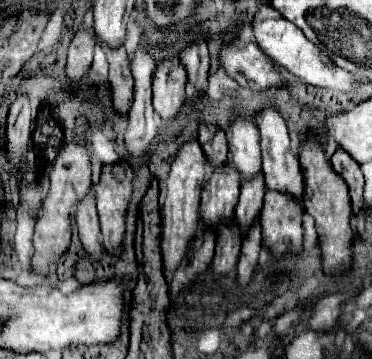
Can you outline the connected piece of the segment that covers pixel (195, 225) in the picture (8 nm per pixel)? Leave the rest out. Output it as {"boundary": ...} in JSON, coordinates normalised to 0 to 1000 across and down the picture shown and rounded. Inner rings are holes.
{"boundary":[[[519,384],[497,396],[460,457],[460,479],[449,496],[449,557],[438,568],[438,646],[433,646],[433,702],[444,752],[470,752],[481,730],[503,708],[503,680],[535,646],[535,563],[540,563],[540,518],[551,501],[556,435],[540,401]]]}

